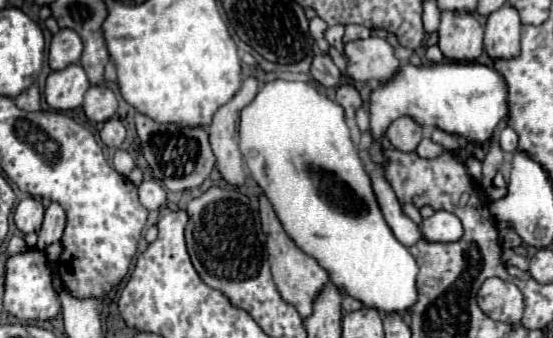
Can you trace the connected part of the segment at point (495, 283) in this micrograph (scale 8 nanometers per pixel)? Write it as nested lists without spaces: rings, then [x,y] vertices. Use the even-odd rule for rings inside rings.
[[[487,278],[477,292],[481,310],[501,322],[521,322],[523,316],[523,294],[513,282],[501,278]]]

